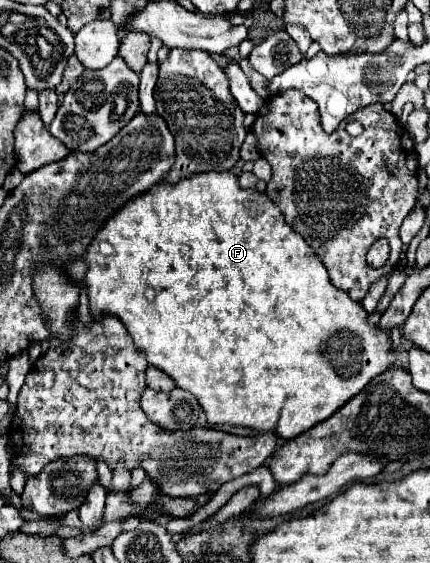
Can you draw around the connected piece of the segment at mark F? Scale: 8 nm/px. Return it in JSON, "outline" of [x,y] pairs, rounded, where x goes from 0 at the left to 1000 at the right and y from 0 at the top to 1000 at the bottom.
{"outline":[[[470,306],[470,309],[442,309],[442,313],[423,316],[423,320],[409,323],[409,327],[372,323],[367,330],[358,330],[358,337],[340,337],[340,345],[335,345],[330,352],[312,352],[312,359],[293,359],[293,366],[284,366],[284,373],[274,373],[274,380],[265,380],[265,387],[251,387],[251,391],[247,391],[247,401],[237,401],[237,409],[228,409],[228,416],[219,419],[219,430],[209,430],[209,437],[205,437],[200,451],[191,455],[191,462],[200,465],[200,476],[205,476],[200,487],[195,487],[195,508],[205,512],[209,565],[214,565],[214,568],[237,568],[242,561],[270,561],[270,565],[279,565],[279,572],[293,579],[298,593],[312,600],[312,611],[316,611],[326,622],[335,622],[344,643],[349,643],[353,650],[372,654],[377,661],[386,661],[386,664],[409,679],[414,689],[437,693],[437,696],[465,714],[465,721],[474,725],[479,742],[484,742],[488,753],[549,753],[549,757],[577,757],[577,760],[591,760],[591,764],[605,764],[605,767],[619,767],[619,764],[637,764],[637,760],[642,760],[651,778],[674,782],[674,778],[712,767],[712,764],[726,760],[730,753],[767,742],[791,721],[800,721],[823,700],[833,700],[833,693],[842,693],[870,668],[879,668],[884,661],[893,661],[898,654],[907,654],[907,650],[916,647],[916,629],[912,629],[912,622],[907,622],[907,597],[902,597],[898,590],[879,586],[879,579],[860,579],[860,575],[851,572],[851,561],[856,561],[856,558],[851,558],[851,551],[842,547],[842,540],[814,533],[814,526],[809,526],[805,519],[795,519],[795,515],[786,515],[781,508],[767,504],[763,483],[758,483],[753,469],[749,469],[744,458],[730,451],[730,444],[707,430],[707,423],[702,423],[698,416],[688,416],[688,412],[665,398],[665,391],[656,387],[656,377],[647,373],[647,366],[642,366],[614,341],[600,341],[600,337],[591,337],[591,334],[563,337],[563,334],[553,330],[553,320],[549,320],[549,313],[544,313],[540,306]]]}

